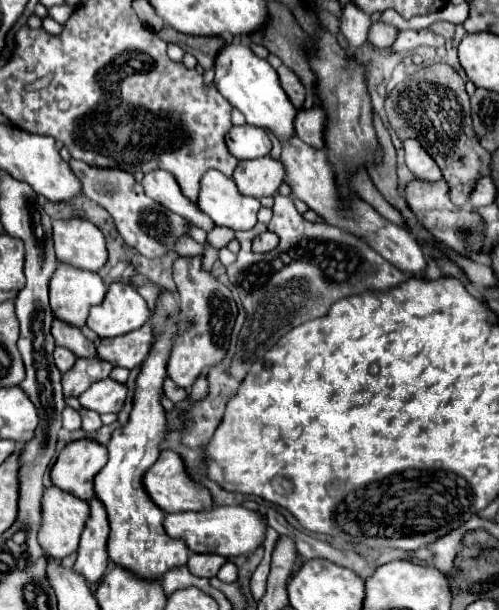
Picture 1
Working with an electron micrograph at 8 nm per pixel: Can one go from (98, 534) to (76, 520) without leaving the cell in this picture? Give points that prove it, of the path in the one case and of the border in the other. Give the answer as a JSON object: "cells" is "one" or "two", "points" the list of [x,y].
{"cells":"two","points":[[77,553],[80,537],[82,536],[84,529],[86,528],[86,523],[90,520],[89,502]]}

